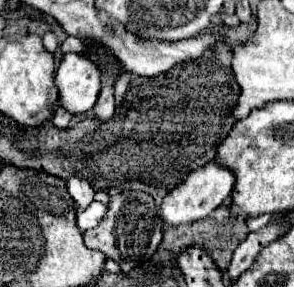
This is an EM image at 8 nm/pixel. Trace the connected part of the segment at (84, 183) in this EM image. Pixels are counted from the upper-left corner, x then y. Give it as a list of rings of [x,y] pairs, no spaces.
[[[72,175],[68,181],[66,181],[66,187],[68,187],[68,193],[72,195],[74,203],[78,209],[86,209],[90,203],[92,203],[92,187],[90,187],[90,181],[84,179],[84,177],[78,177],[78,175]]]

